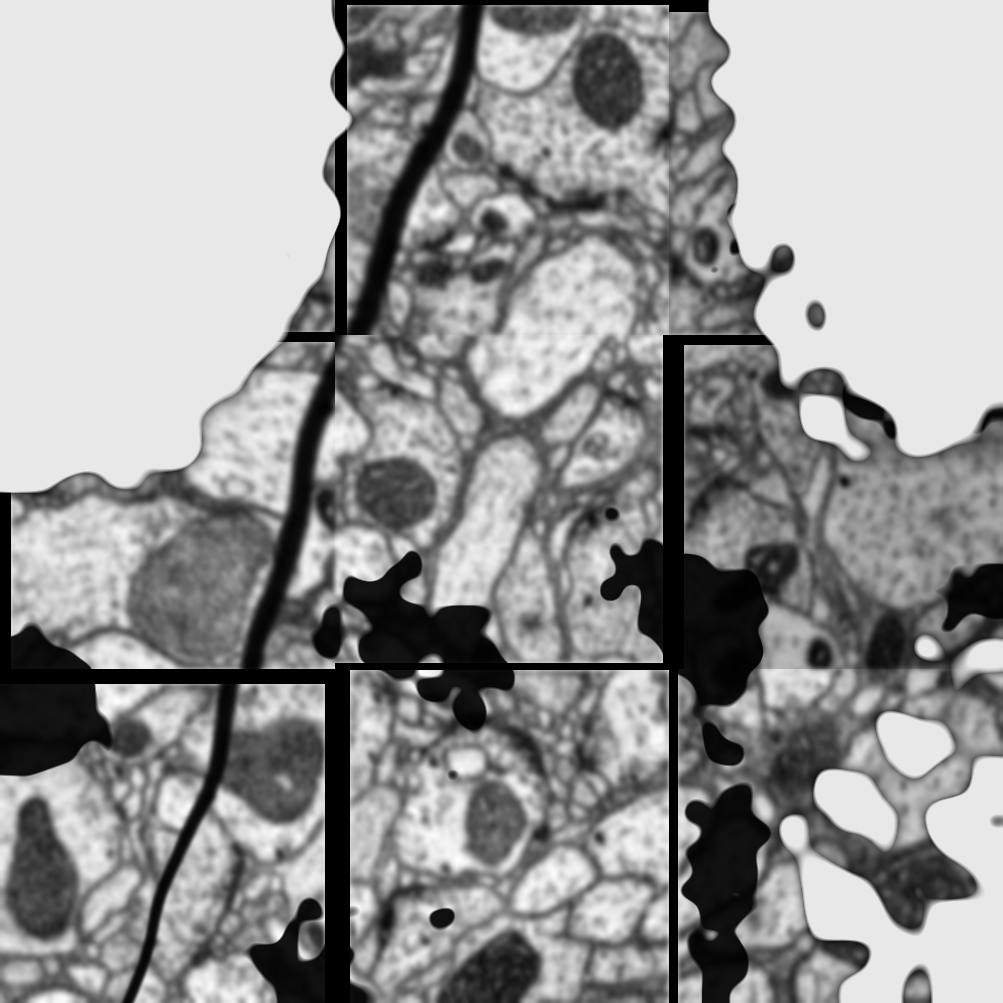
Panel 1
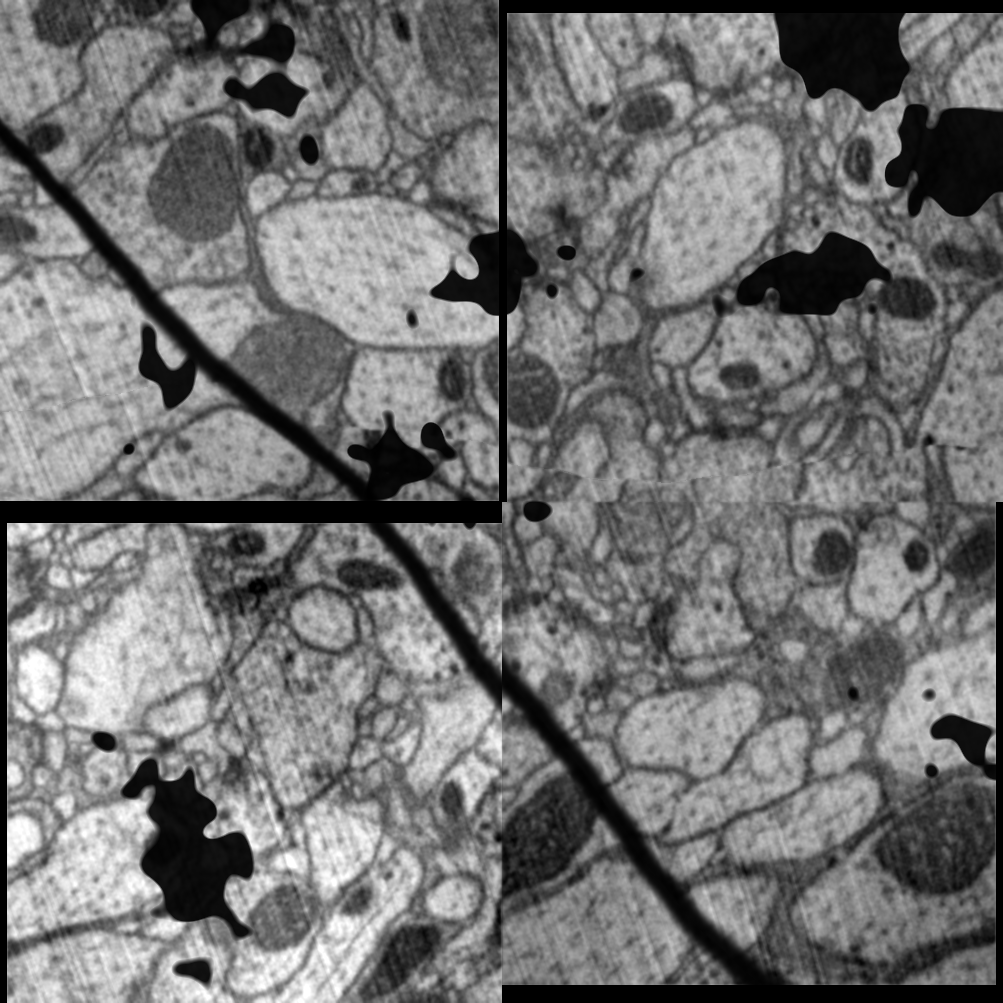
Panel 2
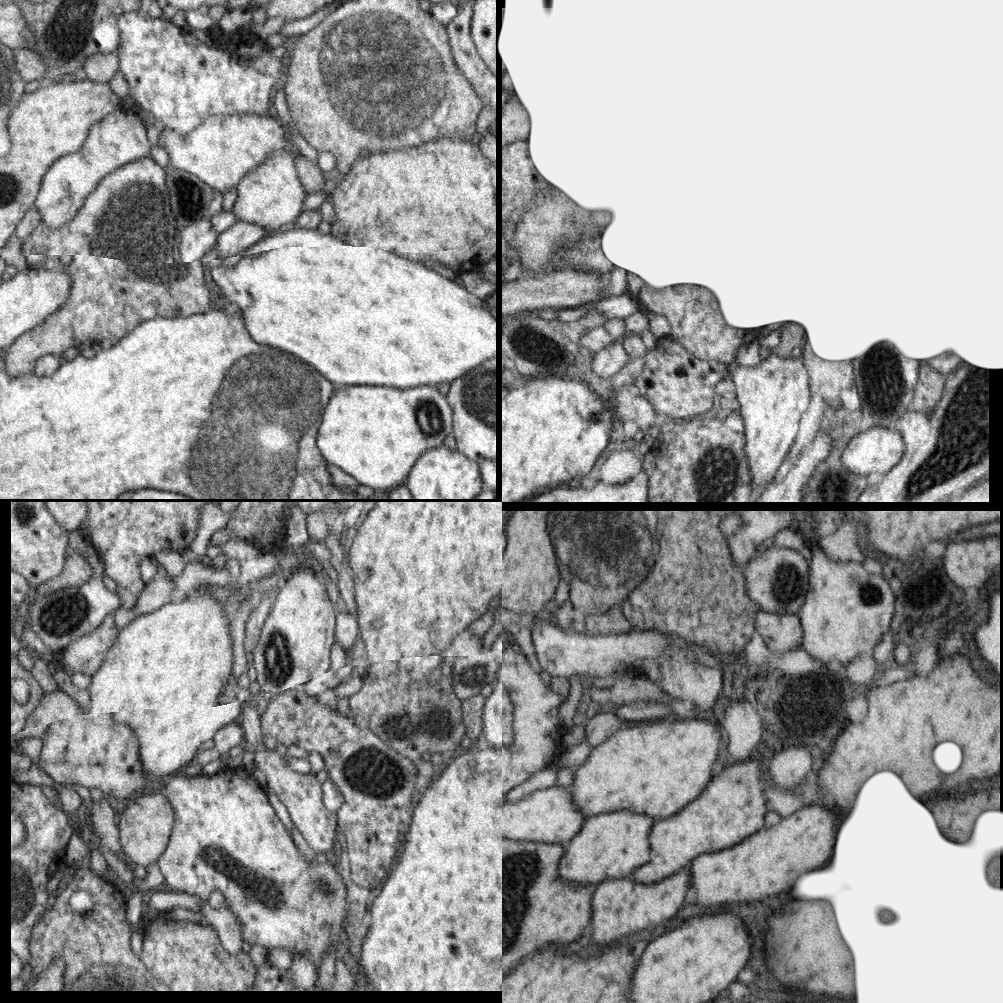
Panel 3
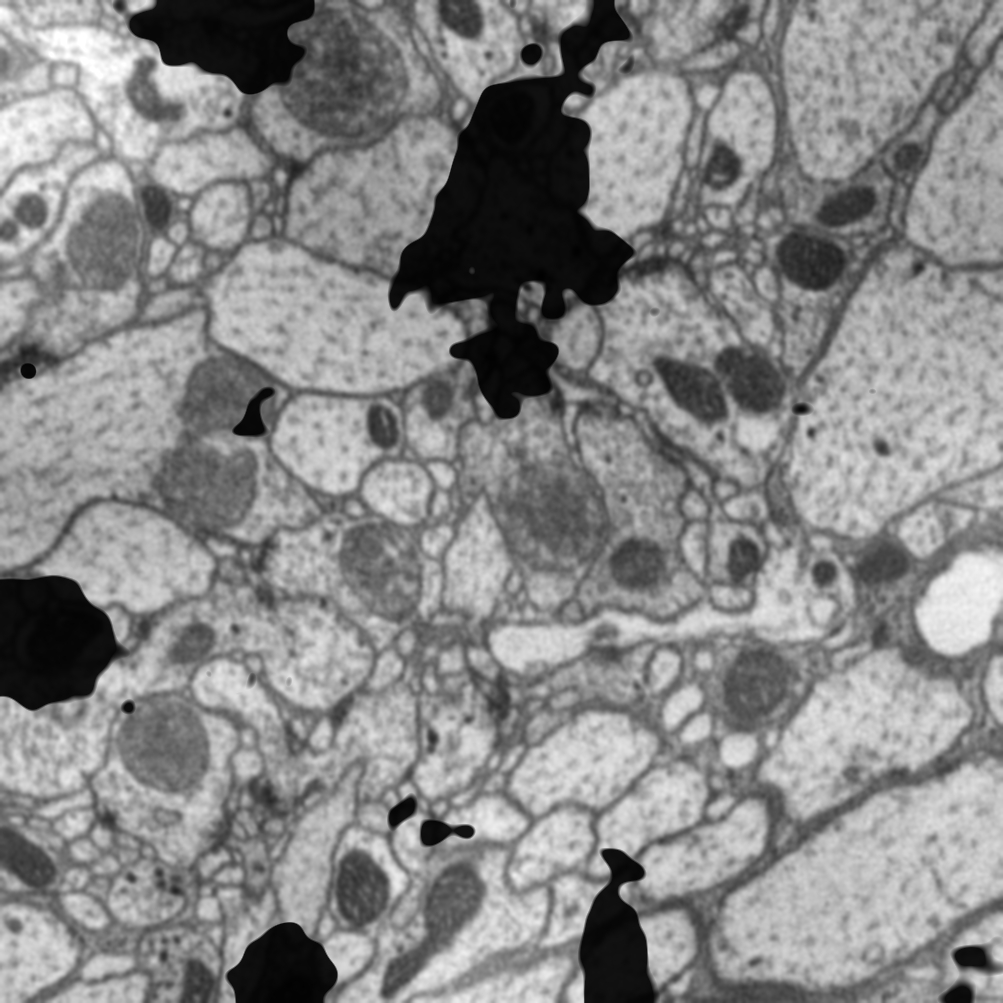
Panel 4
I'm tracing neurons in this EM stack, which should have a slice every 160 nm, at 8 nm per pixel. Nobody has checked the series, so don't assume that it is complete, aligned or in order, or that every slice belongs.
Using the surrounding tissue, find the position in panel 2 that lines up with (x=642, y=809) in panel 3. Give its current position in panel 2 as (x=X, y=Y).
(x=660, y=781)

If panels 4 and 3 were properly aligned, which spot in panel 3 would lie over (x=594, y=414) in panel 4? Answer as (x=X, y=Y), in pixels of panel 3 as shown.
(x=166, y=917)

